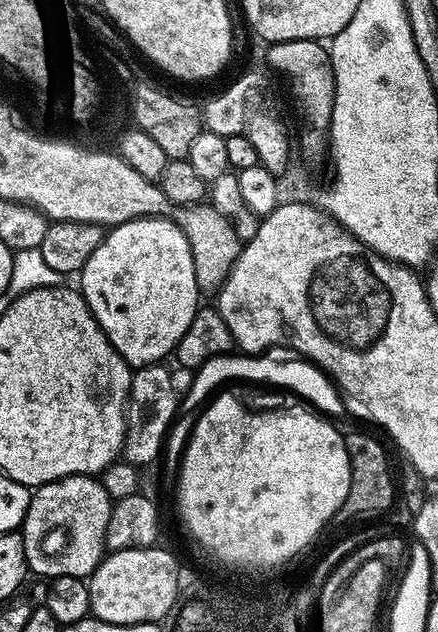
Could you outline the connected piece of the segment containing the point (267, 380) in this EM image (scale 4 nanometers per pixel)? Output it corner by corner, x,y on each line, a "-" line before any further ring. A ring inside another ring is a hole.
282,348
268,349
265,352
255,355
225,354
216,356
207,360
199,369
195,371
194,380
191,382
188,392
180,400
180,408
184,413
192,410
197,411
201,404
213,395
222,384
232,380
246,380
248,382
262,382
264,384
272,384
280,388
286,388
296,395
308,400
319,413
330,418
345,413
343,395
336,388
335,383
327,373
322,371
318,366
304,358
295,358
290,360
286,358
287,351
-
201,402
201,404
200,404
-
200,404
200,405
199,405

